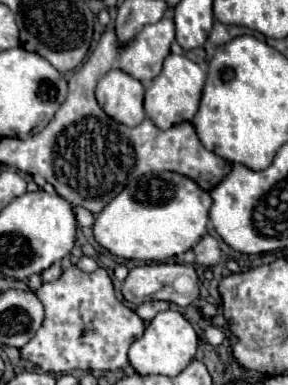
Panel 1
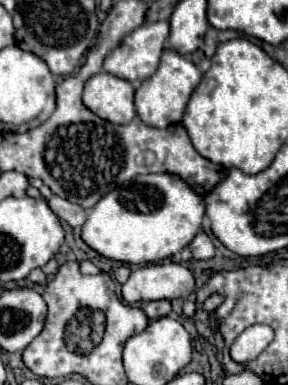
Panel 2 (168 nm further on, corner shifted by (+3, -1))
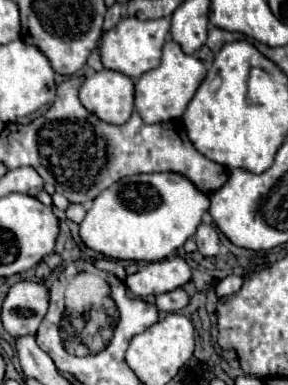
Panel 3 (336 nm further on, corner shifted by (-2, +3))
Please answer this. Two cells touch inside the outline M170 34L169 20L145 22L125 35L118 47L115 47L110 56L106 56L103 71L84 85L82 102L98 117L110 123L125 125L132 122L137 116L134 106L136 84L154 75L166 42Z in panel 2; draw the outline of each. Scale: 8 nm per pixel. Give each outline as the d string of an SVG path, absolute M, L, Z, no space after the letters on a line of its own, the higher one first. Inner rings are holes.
M169 20L145 22L140 27L134 28L130 34L125 35L121 44L110 52L110 56L106 56L103 71L136 84L148 79L158 69L169 34Z
M102 71L84 85L82 102L98 117L125 125L137 116L134 106L136 83Z

